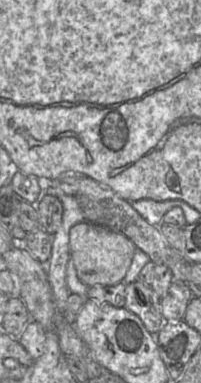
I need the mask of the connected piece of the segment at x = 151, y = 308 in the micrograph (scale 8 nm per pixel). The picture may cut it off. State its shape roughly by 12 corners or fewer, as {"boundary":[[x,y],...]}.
{"boundary":[[139,280],[126,285],[124,307],[151,334],[165,323],[161,298]]}

